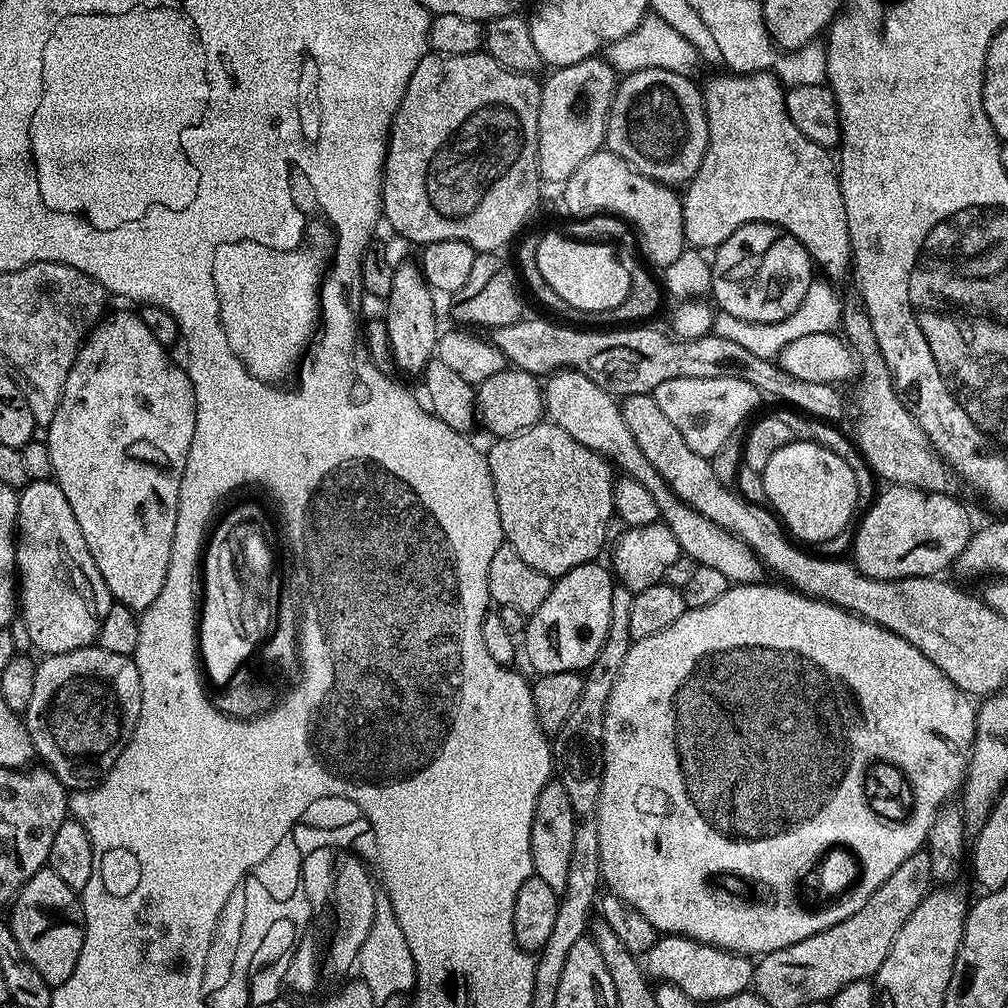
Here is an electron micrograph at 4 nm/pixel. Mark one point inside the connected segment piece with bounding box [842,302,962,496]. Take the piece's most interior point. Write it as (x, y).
(891, 440)

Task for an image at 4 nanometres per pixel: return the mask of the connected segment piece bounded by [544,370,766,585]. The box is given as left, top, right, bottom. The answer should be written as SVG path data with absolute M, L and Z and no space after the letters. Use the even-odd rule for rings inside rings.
M561 370L547 377L544 384L544 406L551 423L566 430L566 434L582 442L582 446L600 453L623 475L633 476L635 480L642 482L642 486L646 486L646 490L650 490L650 494L654 494L660 510L660 520L668 525L674 538L678 538L678 546L683 555L694 558L697 565L705 564L721 571L733 585L759 584L765 579L764 561L745 540L738 539L734 533L727 532L675 496L670 485L660 477L658 470L640 448L624 417L621 401L611 392L598 386L598 382L594 382L586 374L575 370Z

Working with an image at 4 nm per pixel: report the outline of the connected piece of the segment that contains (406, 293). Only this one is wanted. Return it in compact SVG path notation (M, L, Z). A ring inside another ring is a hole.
M397 263L395 269L394 286L386 297L388 343L391 345L395 367L400 367L404 372L420 374L427 368L428 361L437 355L442 335L442 327L440 328L439 322L436 321L437 297L424 277L419 263Z

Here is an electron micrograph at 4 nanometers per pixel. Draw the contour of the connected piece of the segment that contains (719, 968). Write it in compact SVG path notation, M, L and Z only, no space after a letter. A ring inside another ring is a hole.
M664 934L656 939L654 946L646 954L646 972L649 977L657 976L657 981L676 984L697 1002L730 998L739 992L749 991L754 984L754 964L749 957L677 934Z

